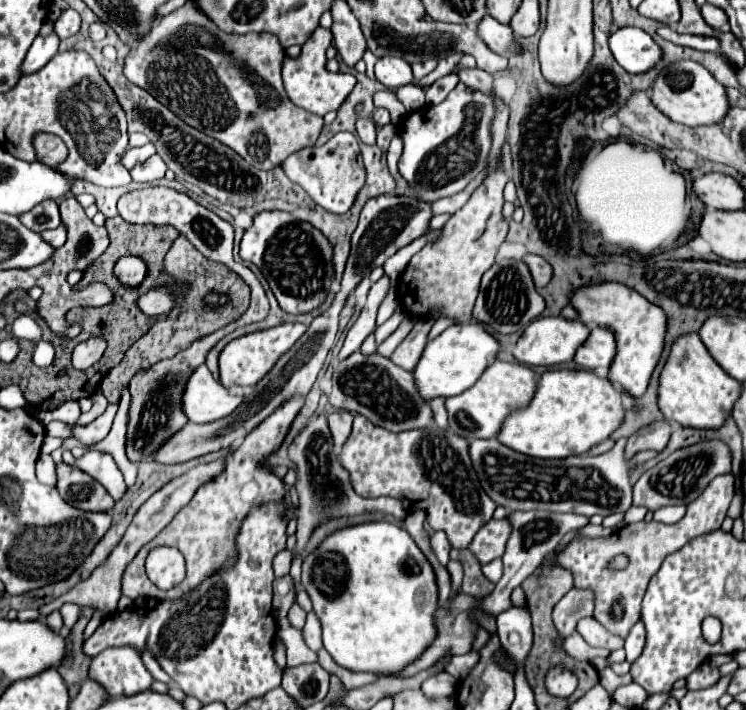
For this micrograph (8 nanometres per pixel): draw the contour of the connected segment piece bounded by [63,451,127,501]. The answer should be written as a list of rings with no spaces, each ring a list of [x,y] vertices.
[[[63,451],[63,461],[69,463],[69,465],[73,465],[73,467],[79,467],[81,471],[85,471],[93,479],[97,479],[115,501],[119,501],[121,495],[125,495],[127,485],[123,481],[123,475],[121,475],[115,459],[109,453],[87,451],[85,457],[75,459],[71,455],[71,451]]]

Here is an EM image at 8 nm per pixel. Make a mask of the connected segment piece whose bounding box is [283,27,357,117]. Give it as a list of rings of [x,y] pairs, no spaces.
[[[317,27],[317,31],[313,31],[313,35],[305,41],[299,57],[285,55],[285,59],[283,59],[283,83],[285,83],[285,91],[287,91],[289,99],[297,107],[301,107],[309,113],[315,113],[319,117],[323,117],[329,111],[337,111],[357,83],[351,73],[331,73],[331,71],[327,71],[325,51],[331,45],[331,39],[333,37],[331,37],[329,29]]]

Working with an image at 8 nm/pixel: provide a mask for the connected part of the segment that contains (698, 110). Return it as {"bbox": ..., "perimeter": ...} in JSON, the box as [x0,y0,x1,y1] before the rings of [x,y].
{"bbox":[651,61,729,127],"perimeter":[[[679,61],[669,69],[663,69],[657,81],[653,83],[651,99],[655,107],[659,107],[669,119],[673,119],[675,123],[683,123],[687,127],[721,123],[729,109],[729,97],[725,87],[717,83],[715,77],[695,61]]]}

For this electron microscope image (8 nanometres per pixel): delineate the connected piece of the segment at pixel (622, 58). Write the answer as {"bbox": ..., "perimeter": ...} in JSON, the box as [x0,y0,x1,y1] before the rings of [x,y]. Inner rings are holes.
{"bbox":[609,27,663,75],"perimeter":[[[623,27],[613,31],[609,37],[609,47],[617,63],[633,75],[647,73],[663,57],[663,51],[653,41],[653,37],[643,29],[635,27]]]}

